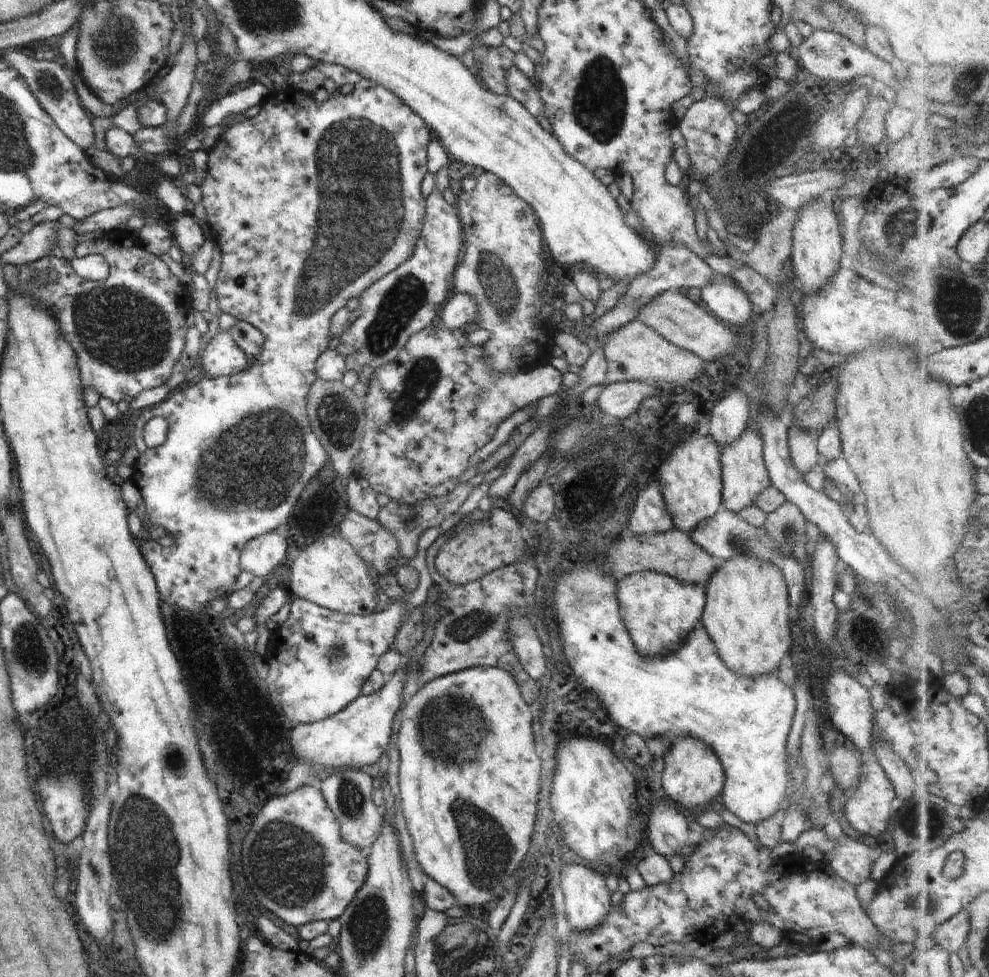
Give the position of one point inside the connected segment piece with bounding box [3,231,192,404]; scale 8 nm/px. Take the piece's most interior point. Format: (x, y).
(128, 331)

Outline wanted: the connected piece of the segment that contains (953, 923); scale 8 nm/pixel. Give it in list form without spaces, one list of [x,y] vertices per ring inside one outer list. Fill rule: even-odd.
[[[967,910],[954,916],[951,920],[944,922],[936,930],[931,944],[948,950],[955,958],[960,948],[964,944],[968,944],[971,931],[970,914]]]

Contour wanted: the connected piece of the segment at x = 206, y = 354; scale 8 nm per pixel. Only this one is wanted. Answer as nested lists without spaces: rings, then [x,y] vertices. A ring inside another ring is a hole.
[[[224,330],[216,333],[203,347],[201,356],[202,368],[212,378],[225,378],[238,374],[249,365],[250,361],[247,354]]]

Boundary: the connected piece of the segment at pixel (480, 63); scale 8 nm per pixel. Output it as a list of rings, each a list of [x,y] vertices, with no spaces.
[[[477,35],[468,48],[473,52],[473,66],[478,69],[475,74],[488,86],[492,94],[508,96],[506,76],[507,71],[515,65],[515,54],[504,45],[488,48],[480,44],[479,36]]]

